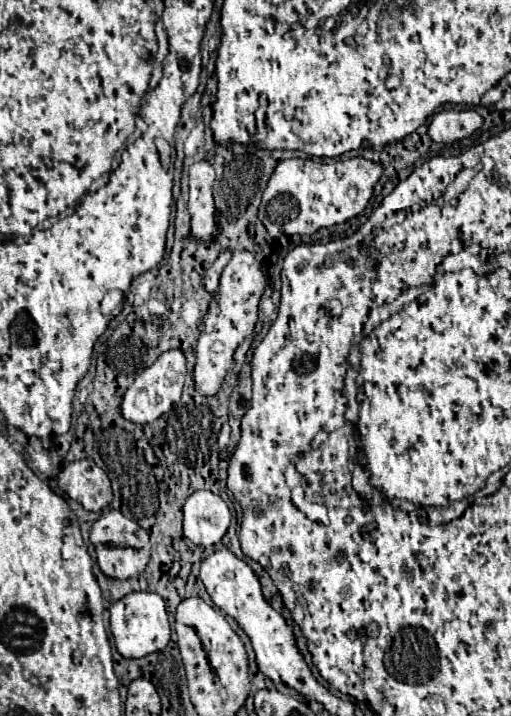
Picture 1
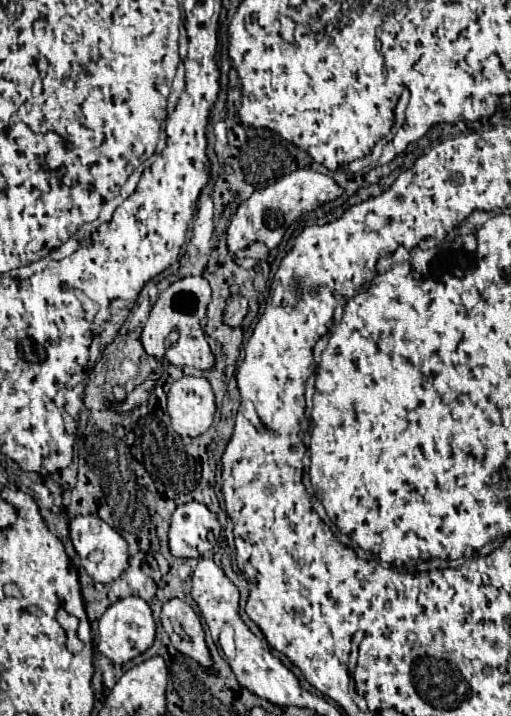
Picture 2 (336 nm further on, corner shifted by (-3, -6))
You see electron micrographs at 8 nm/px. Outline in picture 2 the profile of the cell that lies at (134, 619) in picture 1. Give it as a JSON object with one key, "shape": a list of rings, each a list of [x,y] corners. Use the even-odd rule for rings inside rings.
{"shape":[[[140,597],[120,599],[114,605],[110,605],[106,609],[106,613],[100,617],[98,633],[100,633],[98,651],[102,655],[106,655],[108,659],[112,659],[114,663],[128,663],[130,659],[142,655],[154,643],[156,623],[154,623],[154,617],[152,617],[152,609]]]}

